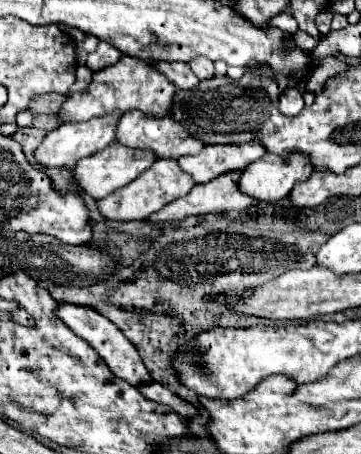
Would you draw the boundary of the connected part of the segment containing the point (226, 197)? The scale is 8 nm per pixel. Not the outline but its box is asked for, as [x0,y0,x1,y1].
[144,171,256,223]

